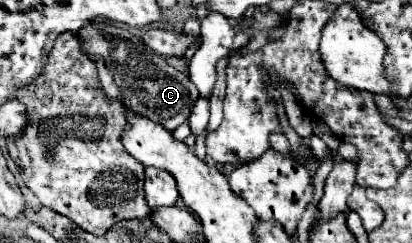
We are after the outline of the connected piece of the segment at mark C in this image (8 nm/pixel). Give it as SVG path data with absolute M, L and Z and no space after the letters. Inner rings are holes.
M91 23L89 27L83 27L79 35L85 35L85 53L101 55L107 61L115 83L125 95L125 103L129 103L129 107L133 107L139 115L161 123L165 129L175 129L189 119L195 101L201 97L197 87L193 87L187 73L171 67L167 59L145 47L137 31L111 23Z

